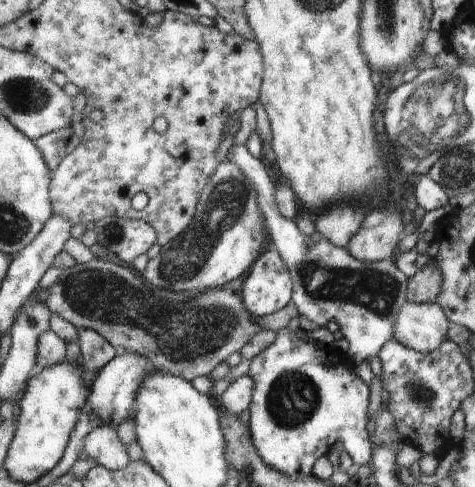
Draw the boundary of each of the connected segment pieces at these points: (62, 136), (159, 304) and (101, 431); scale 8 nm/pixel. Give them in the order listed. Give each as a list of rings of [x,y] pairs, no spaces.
[[[72,127],[63,131],[56,131],[35,141],[44,154],[48,165],[55,174],[60,164],[75,152],[75,149],[82,144],[84,138],[77,138]]]
[[[97,258],[64,269],[54,286],[44,293],[44,297],[53,314],[60,314],[79,329],[100,332],[110,340],[119,355],[130,352],[148,356],[155,369],[184,376],[188,381],[196,380],[198,376],[210,378],[218,366],[224,364],[232,354],[242,353],[244,346],[260,330],[264,330],[258,322],[252,322],[255,318],[245,308],[243,296],[231,289],[208,288],[196,298],[184,302],[165,300],[156,296],[153,285],[144,274],[138,273],[134,268]]]
[[[112,426],[98,427],[85,438],[86,451],[106,469],[122,471],[132,463],[128,448],[120,439],[118,430]]]

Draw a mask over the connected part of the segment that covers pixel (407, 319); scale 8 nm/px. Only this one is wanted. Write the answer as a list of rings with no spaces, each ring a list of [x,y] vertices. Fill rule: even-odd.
[[[404,302],[394,322],[394,340],[417,352],[432,352],[447,340],[449,321],[438,304]]]

